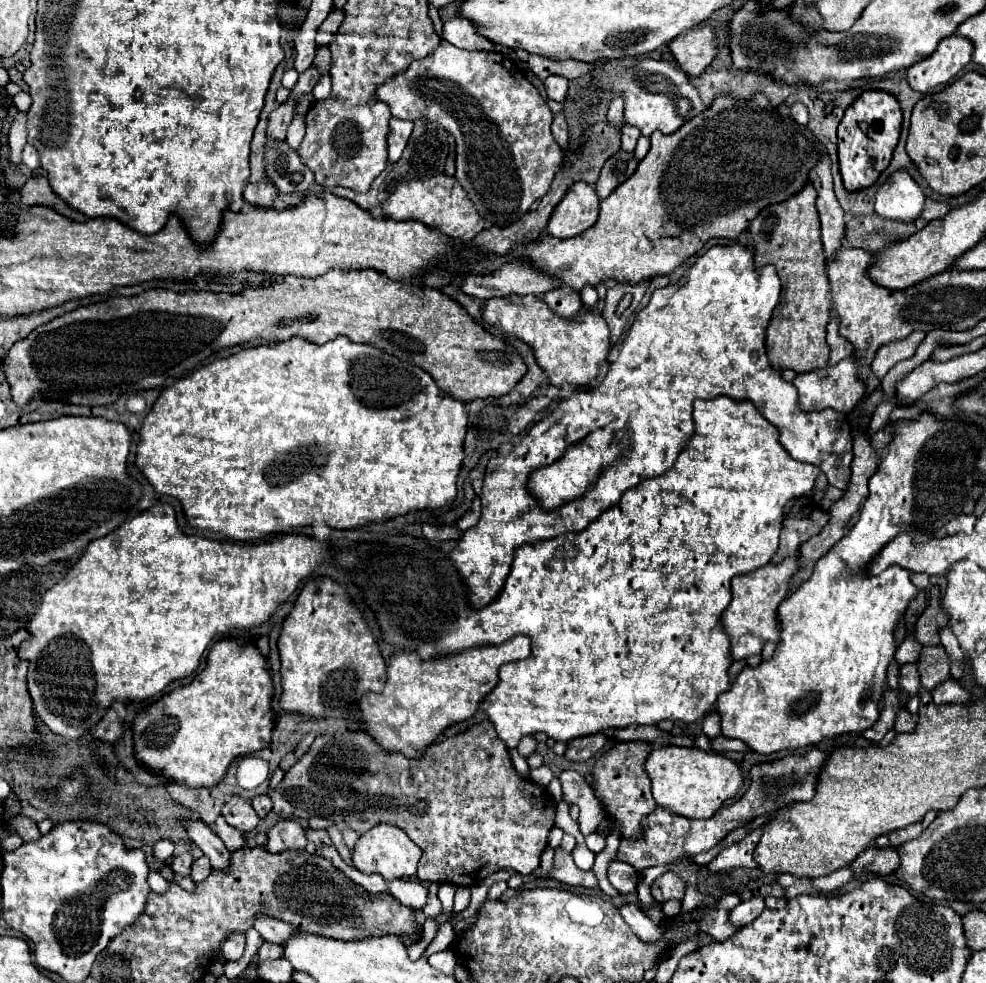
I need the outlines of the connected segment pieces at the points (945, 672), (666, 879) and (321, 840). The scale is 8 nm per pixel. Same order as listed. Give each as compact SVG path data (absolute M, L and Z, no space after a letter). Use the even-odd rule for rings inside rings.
M942 645L923 647L918 663L920 682L932 690L950 676L950 660Z
M668 870L666 874L662 874L662 876L658 876L654 880L650 890L652 890L652 896L654 896L656 902L666 902L670 898L682 900L682 896L684 896L684 882L682 882L682 878L678 874Z
M306 828L306 838L308 838L310 842L314 842L314 846L318 846L318 848L332 844L326 830L312 830L312 828Z

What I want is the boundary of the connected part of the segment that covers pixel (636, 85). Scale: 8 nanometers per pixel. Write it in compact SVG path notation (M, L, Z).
M624 58L624 62L606 64L594 68L594 84L600 84L614 94L626 98L624 120L632 126L638 126L644 136L650 136L654 130L662 134L676 132L684 122L692 120L704 110L704 102L698 94L698 88L692 84L690 76L684 74L678 66L662 60L650 58Z

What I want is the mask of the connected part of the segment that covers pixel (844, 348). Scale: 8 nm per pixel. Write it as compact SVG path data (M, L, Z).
M834 316L830 320L830 324L828 324L826 340L828 340L828 346L830 346L830 360L828 360L830 366L834 366L840 360L844 360L844 358L854 354L854 346L838 334L838 318L834 318Z

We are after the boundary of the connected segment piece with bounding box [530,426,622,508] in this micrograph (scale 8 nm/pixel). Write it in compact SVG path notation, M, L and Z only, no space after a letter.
M612 426L600 428L600 430L592 432L586 438L586 442L570 446L566 450L564 458L560 458L558 462L532 472L532 476L530 476L530 492L532 492L532 496L536 496L536 500L544 508L556 508L556 506L562 506L562 502L574 500L580 494L584 494L584 490L600 476L600 470L604 470L604 466L614 458L614 454L622 450L620 444L616 444L616 446L612 444L612 436L614 436Z

